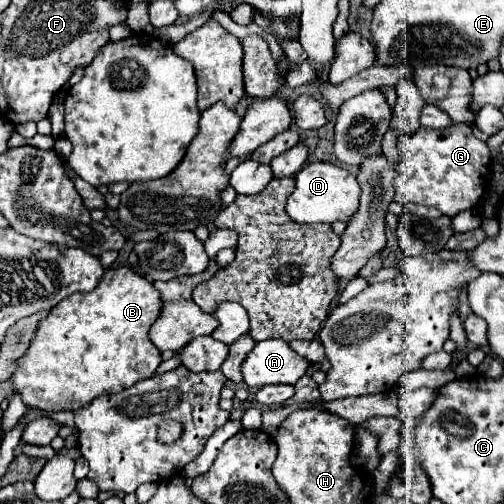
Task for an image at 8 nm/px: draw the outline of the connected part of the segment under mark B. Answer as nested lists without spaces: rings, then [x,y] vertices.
[[[126,265],[112,267],[104,273],[100,285],[90,293],[72,293],[52,309],[52,313],[40,323],[36,339],[28,353],[18,361],[18,369],[12,375],[14,389],[22,395],[28,407],[44,411],[76,411],[102,393],[118,393],[136,381],[148,379],[160,365],[160,351],[148,339],[148,331],[160,315],[160,293],[146,277],[134,273]]]

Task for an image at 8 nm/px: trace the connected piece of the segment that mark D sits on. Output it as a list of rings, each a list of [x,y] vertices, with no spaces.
[[[308,163],[294,179],[296,191],[290,195],[286,211],[296,223],[348,223],[360,205],[360,183],[350,171],[332,163]]]

